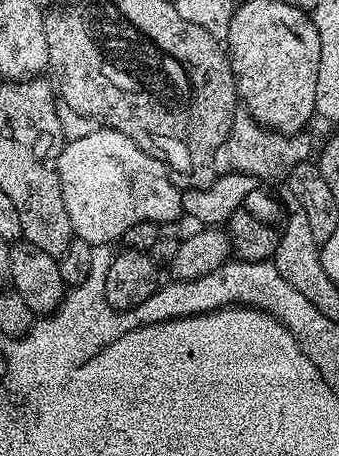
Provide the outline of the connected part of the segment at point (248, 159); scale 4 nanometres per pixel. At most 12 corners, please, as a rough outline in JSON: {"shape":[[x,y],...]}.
{"shape":[[231,117],[213,154],[220,176],[283,182],[312,159],[306,131],[286,136]]}

